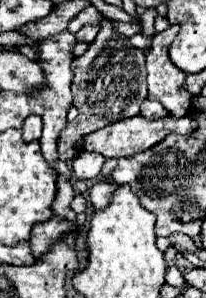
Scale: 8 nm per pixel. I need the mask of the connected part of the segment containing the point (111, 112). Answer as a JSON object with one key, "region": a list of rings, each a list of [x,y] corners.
{"region":[[[102,17],[100,33],[88,51],[72,61],[72,93],[78,117],[70,121],[58,137],[58,157],[60,161],[70,161],[82,153],[84,135],[116,123],[126,117],[140,113],[140,105],[146,99],[146,67],[144,51],[136,49],[130,39],[112,27],[112,19]]]}

